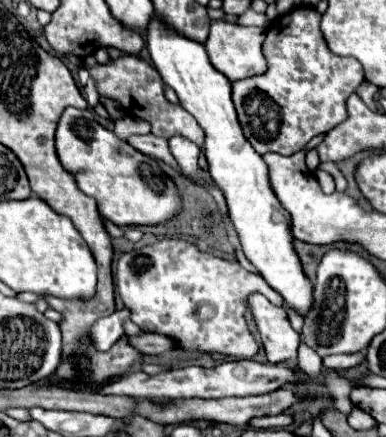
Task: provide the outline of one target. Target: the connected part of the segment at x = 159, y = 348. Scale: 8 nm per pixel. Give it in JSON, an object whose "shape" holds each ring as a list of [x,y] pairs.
{"shape":[[[142,333],[138,337],[130,337],[132,345],[136,345],[136,349],[150,353],[150,355],[160,355],[160,353],[168,353],[172,349],[176,349],[174,341],[166,335],[152,335],[152,333]]]}

